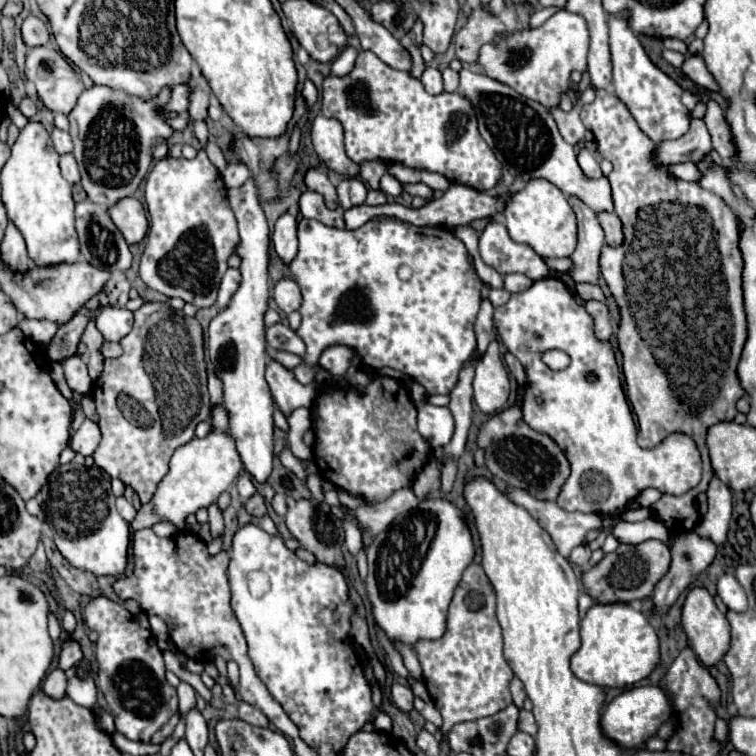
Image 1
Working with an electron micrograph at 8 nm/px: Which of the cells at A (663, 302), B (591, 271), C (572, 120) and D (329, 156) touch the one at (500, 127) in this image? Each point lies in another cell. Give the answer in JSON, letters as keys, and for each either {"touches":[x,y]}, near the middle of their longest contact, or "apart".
{"A":{"touches":[611,193]},"B":{"touches":[583,202]},"C":{"touches":[559,131]},"D":"apart"}

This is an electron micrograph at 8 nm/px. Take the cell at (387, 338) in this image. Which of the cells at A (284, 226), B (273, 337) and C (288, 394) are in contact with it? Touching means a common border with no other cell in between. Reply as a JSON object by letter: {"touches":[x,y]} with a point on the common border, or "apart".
{"A":{"touches":[297,241]},"B":{"touches":[303,341]},"C":{"touches":[299,380]}}

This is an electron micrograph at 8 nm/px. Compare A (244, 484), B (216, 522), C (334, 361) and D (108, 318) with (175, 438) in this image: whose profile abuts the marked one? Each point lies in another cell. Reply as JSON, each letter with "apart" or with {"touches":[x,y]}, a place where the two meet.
{"A":"apart","B":"apart","C":"apart","D":{"touches":[130,329]}}

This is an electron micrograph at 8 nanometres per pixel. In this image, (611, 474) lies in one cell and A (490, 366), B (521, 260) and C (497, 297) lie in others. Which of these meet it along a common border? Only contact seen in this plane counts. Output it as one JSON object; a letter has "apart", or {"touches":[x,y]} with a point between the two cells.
{"A":{"touches":[498,337]},"B":{"touches":[542,278]},"C":{"touches":[504,303]}}

